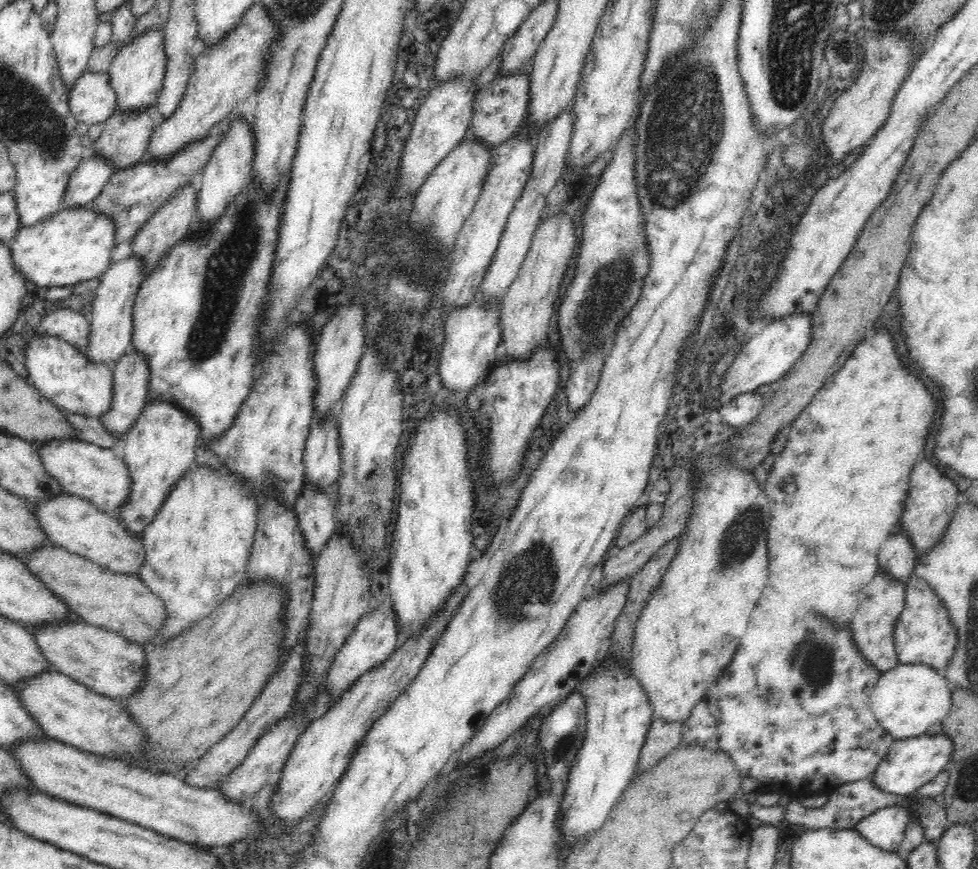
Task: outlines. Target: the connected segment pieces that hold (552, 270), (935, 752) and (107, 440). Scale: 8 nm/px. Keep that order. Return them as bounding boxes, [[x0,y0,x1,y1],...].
[[500,212,578,361],[869,735,952,795],[60,409,121,449]]

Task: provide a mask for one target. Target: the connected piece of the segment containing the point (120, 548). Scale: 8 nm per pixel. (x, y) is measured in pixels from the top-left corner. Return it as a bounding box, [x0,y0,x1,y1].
[28,492,144,575]

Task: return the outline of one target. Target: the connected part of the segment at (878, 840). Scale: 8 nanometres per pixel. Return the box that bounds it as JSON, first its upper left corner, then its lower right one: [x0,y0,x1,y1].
[853,804,915,852]

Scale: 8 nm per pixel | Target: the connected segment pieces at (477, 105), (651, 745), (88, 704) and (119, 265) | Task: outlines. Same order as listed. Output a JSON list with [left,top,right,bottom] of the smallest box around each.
[[465,69,530,150],[633,718,682,777],[14,669,144,756],[82,257,146,363]]

